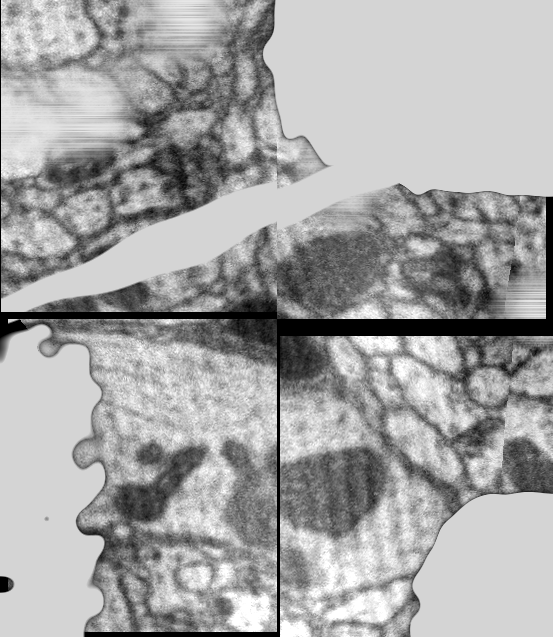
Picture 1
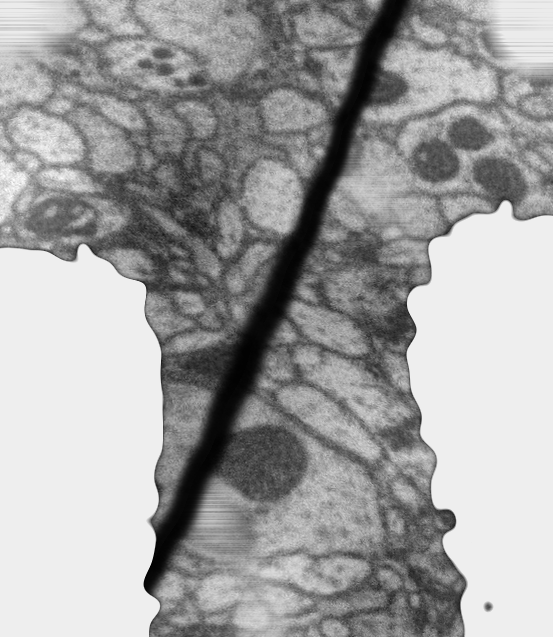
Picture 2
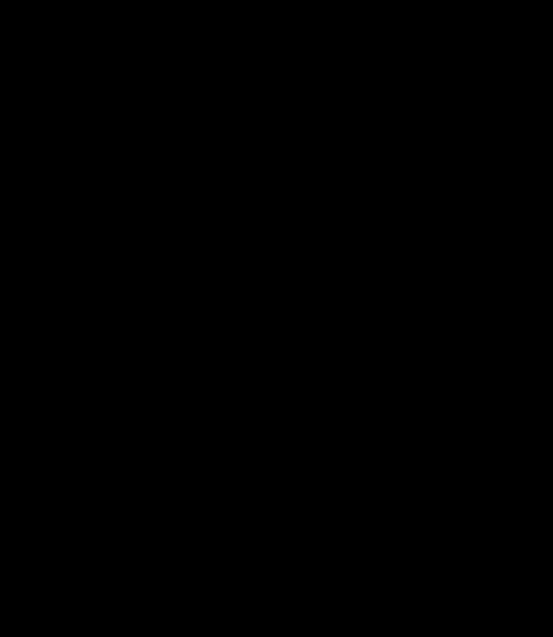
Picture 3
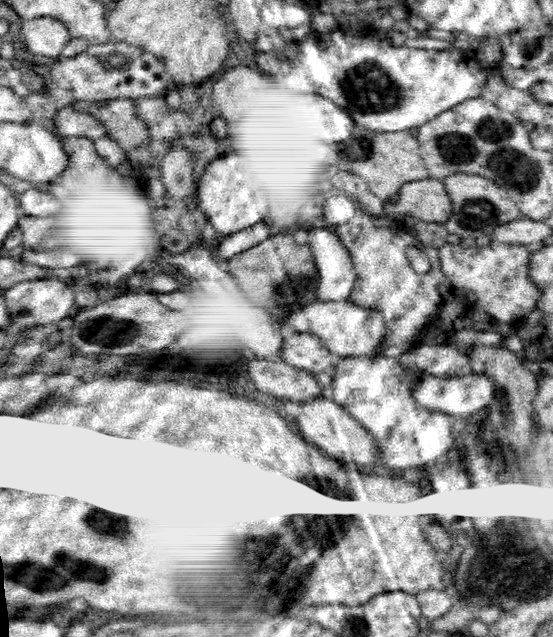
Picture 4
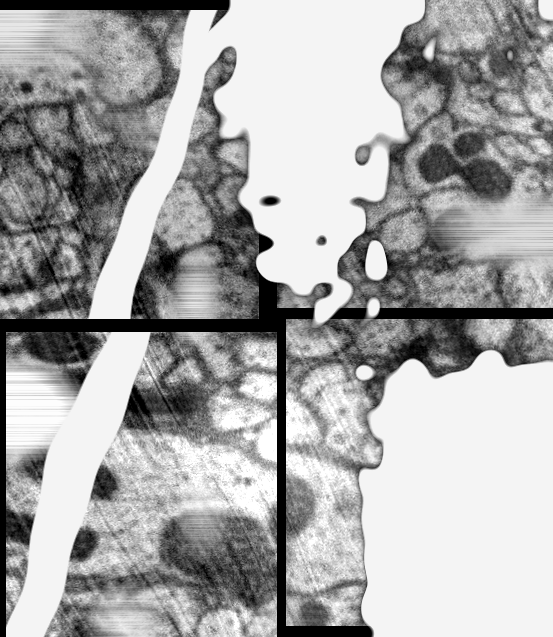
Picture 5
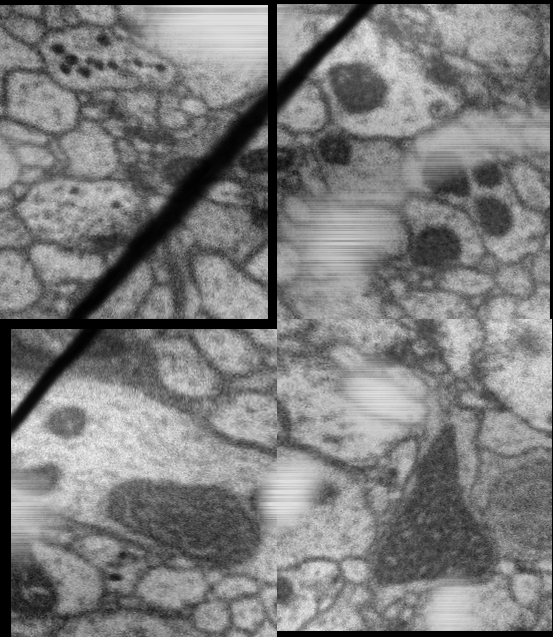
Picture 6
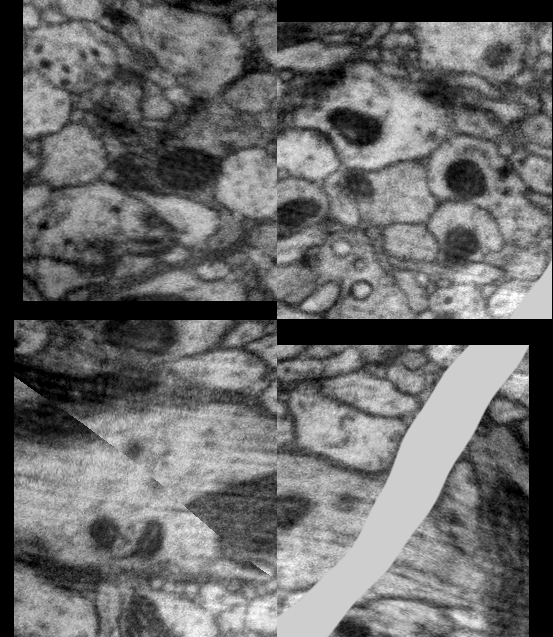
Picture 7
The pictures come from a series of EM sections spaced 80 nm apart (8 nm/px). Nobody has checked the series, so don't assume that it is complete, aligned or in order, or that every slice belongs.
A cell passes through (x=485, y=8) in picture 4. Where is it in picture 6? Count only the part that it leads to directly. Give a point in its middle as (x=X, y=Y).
(x=472, y=18)

